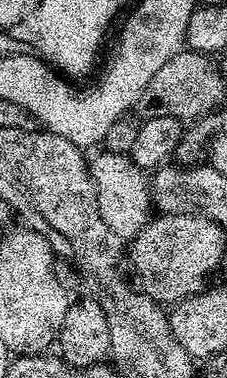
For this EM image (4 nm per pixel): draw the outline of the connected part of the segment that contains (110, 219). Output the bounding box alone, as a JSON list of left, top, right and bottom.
[89,153,152,241]

